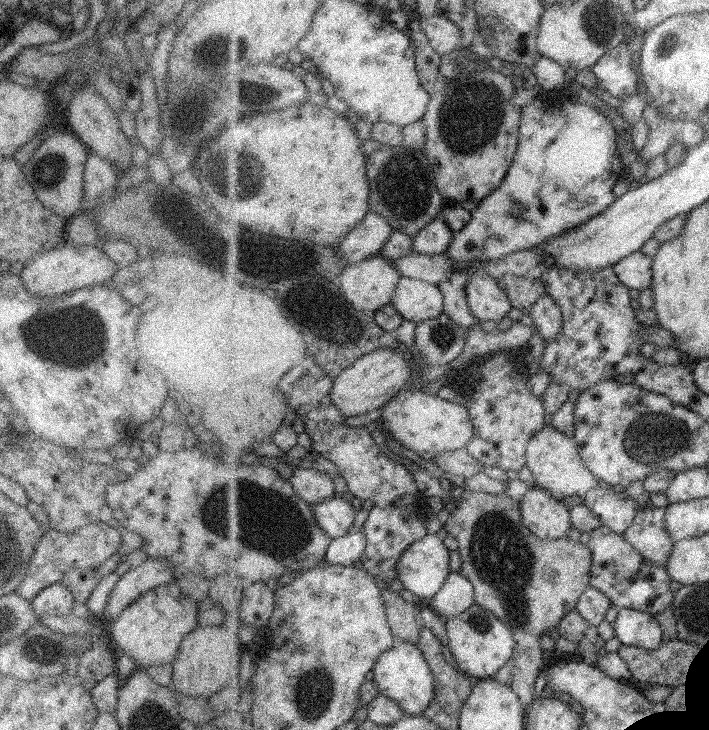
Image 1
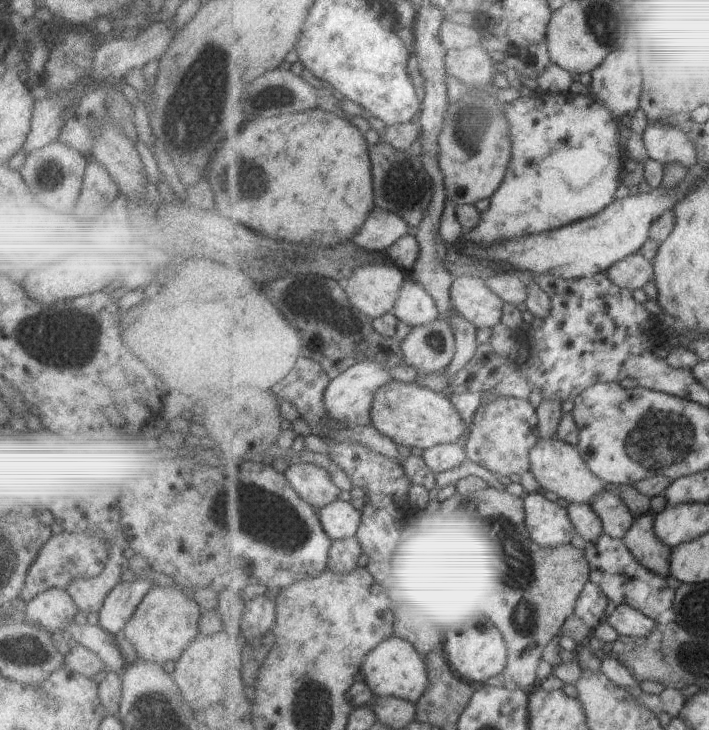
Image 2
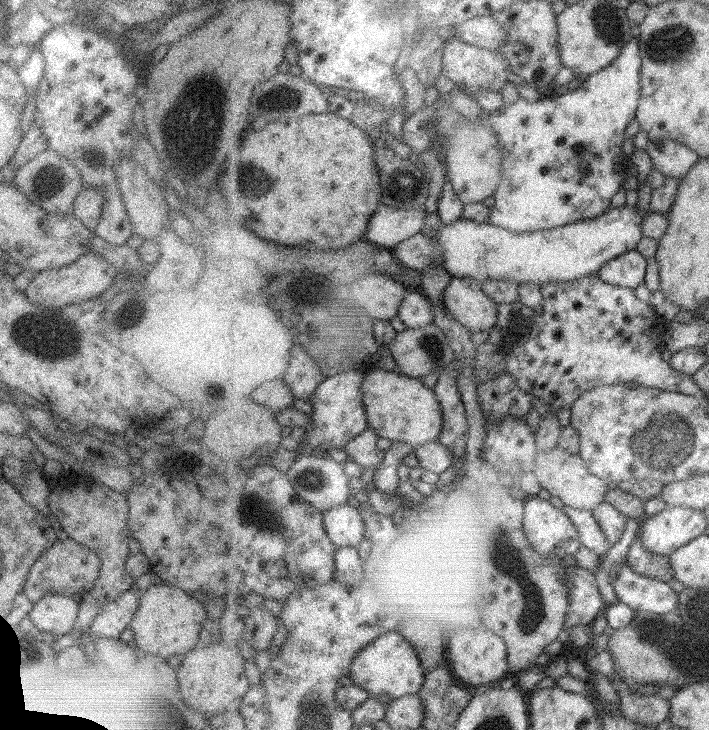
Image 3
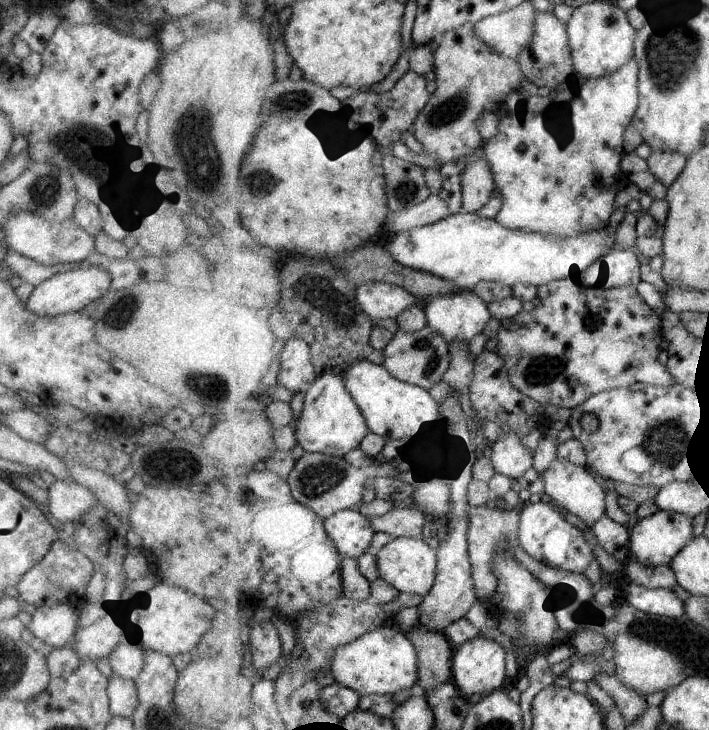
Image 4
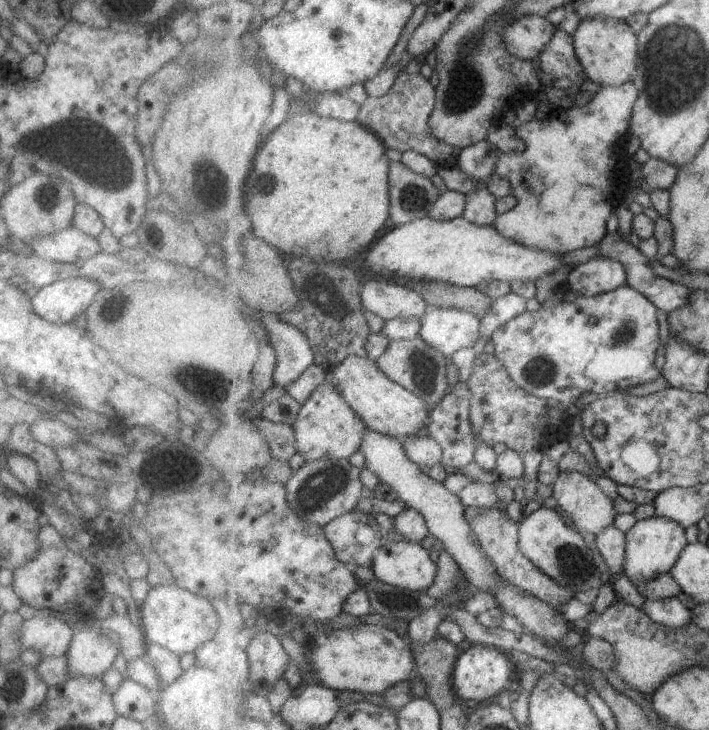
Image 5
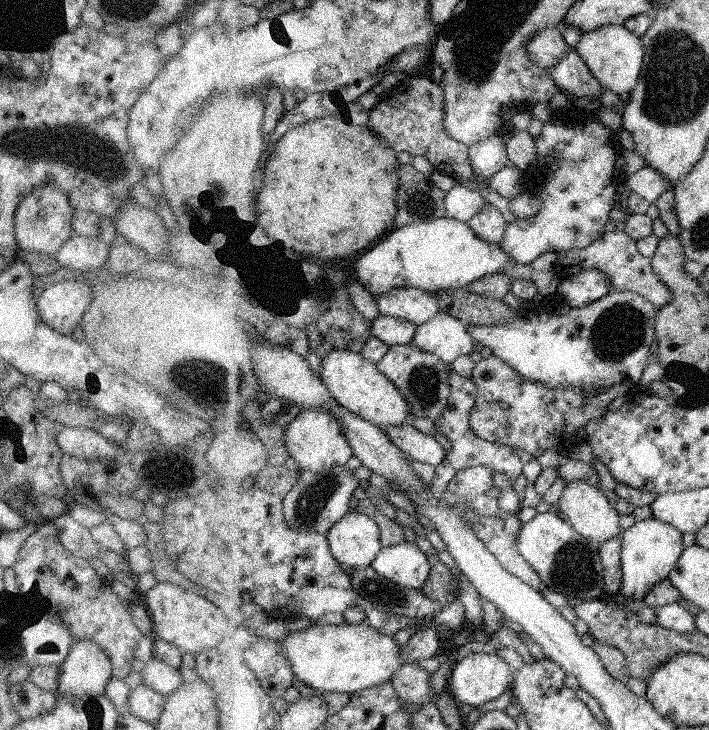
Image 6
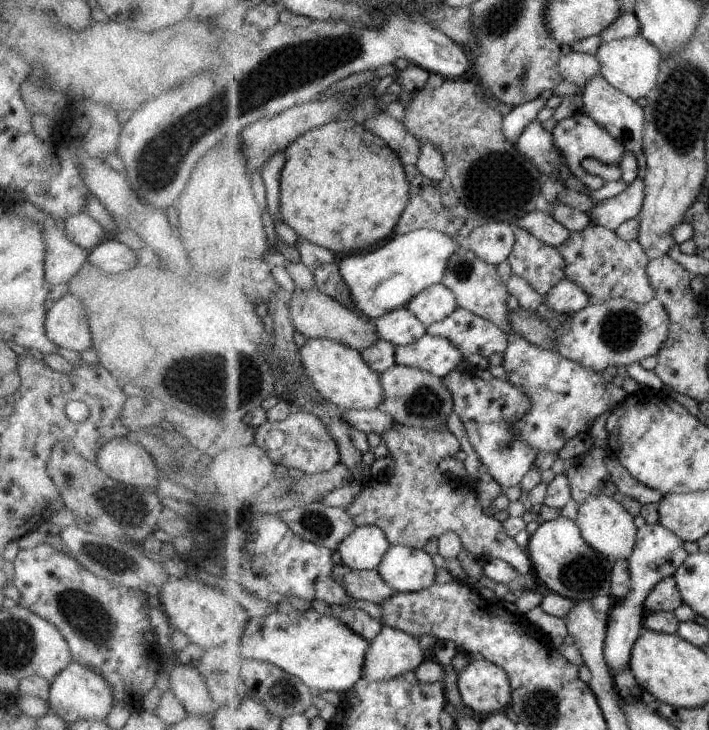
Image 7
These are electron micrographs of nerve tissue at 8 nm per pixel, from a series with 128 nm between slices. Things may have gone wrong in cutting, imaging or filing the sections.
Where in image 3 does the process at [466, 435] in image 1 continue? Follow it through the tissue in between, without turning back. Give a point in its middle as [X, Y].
[403, 409]

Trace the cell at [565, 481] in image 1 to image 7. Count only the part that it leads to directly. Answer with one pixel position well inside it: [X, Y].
[610, 528]

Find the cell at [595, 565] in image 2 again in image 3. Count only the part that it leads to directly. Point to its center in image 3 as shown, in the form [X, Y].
[645, 594]

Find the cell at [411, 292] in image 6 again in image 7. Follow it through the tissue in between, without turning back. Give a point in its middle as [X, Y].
[438, 303]

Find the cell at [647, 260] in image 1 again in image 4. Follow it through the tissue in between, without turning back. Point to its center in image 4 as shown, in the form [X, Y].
[617, 269]

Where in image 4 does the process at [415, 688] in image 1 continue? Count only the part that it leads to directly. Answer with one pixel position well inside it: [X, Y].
[383, 662]

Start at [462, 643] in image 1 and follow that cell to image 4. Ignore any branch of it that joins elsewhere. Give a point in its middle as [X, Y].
[480, 665]

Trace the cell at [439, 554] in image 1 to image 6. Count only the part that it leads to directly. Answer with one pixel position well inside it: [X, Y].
[403, 564]

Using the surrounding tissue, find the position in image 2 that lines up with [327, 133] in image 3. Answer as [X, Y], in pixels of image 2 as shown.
[327, 133]

